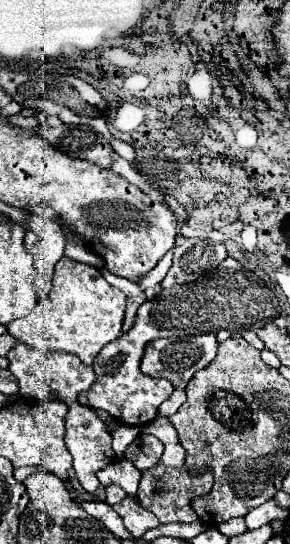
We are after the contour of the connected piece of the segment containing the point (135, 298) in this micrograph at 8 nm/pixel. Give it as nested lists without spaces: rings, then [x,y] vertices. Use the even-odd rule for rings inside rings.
[[[100,267],[100,273],[102,273],[102,277],[104,277],[110,285],[118,287],[118,289],[126,293],[126,297],[128,297],[128,305],[126,305],[125,317],[122,325],[122,333],[127,333],[134,324],[138,307],[147,300],[147,297],[144,297],[142,289],[140,289],[136,283],[132,283],[132,281],[128,281],[128,279],[124,279],[124,277],[118,277],[118,275],[114,275],[114,273],[110,273],[106,267]]]

